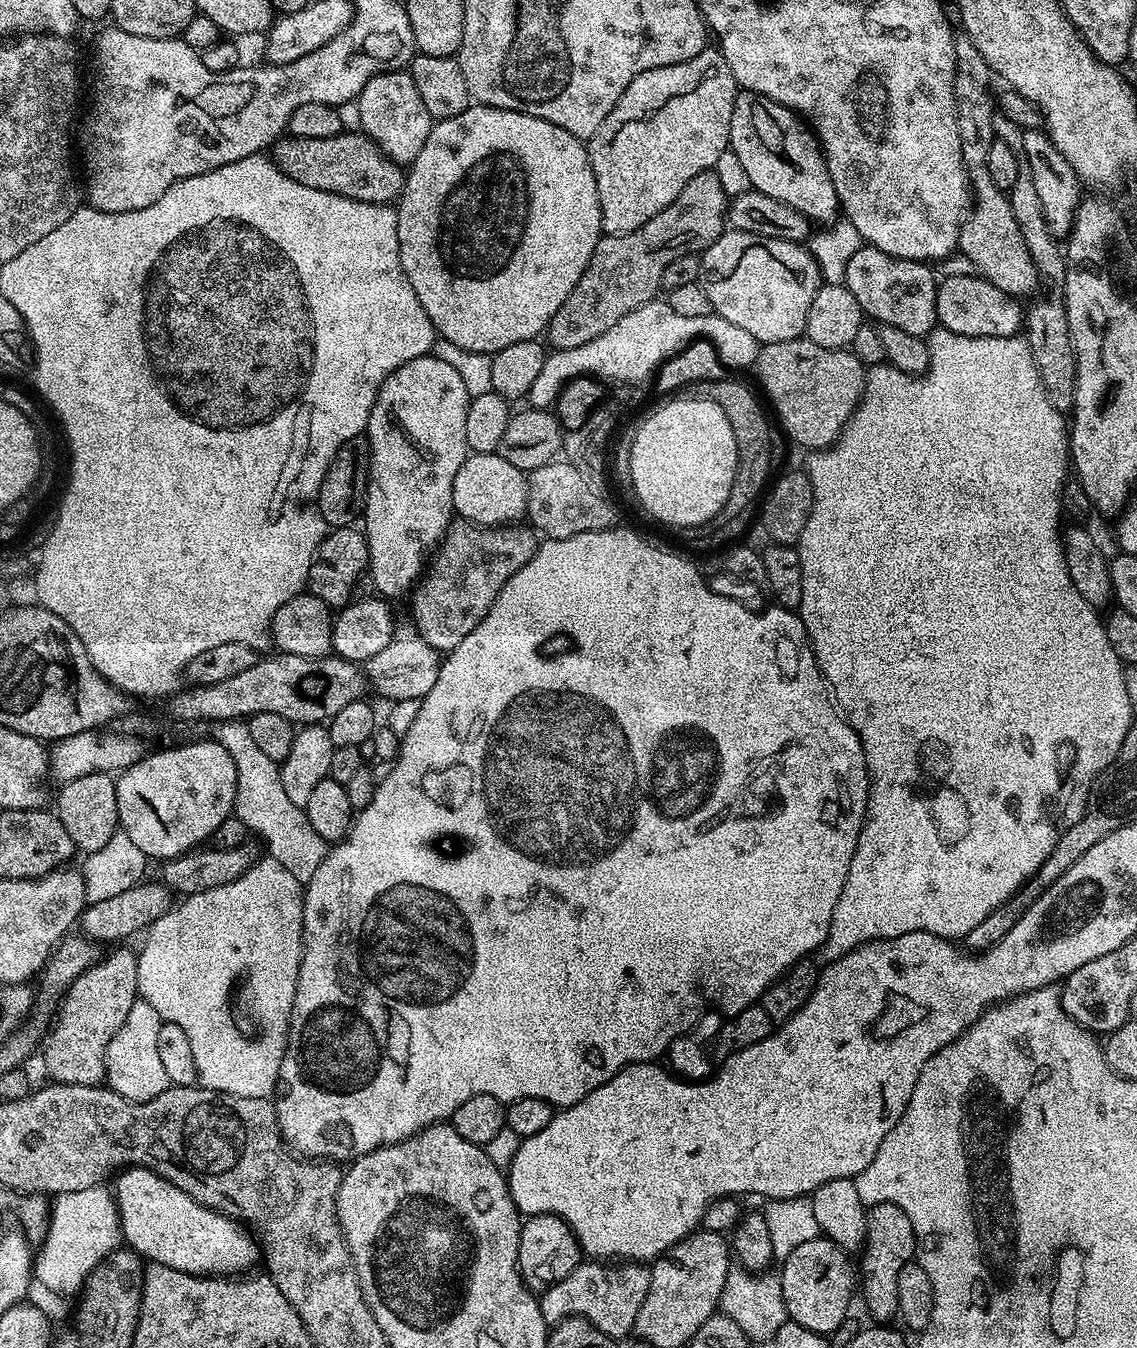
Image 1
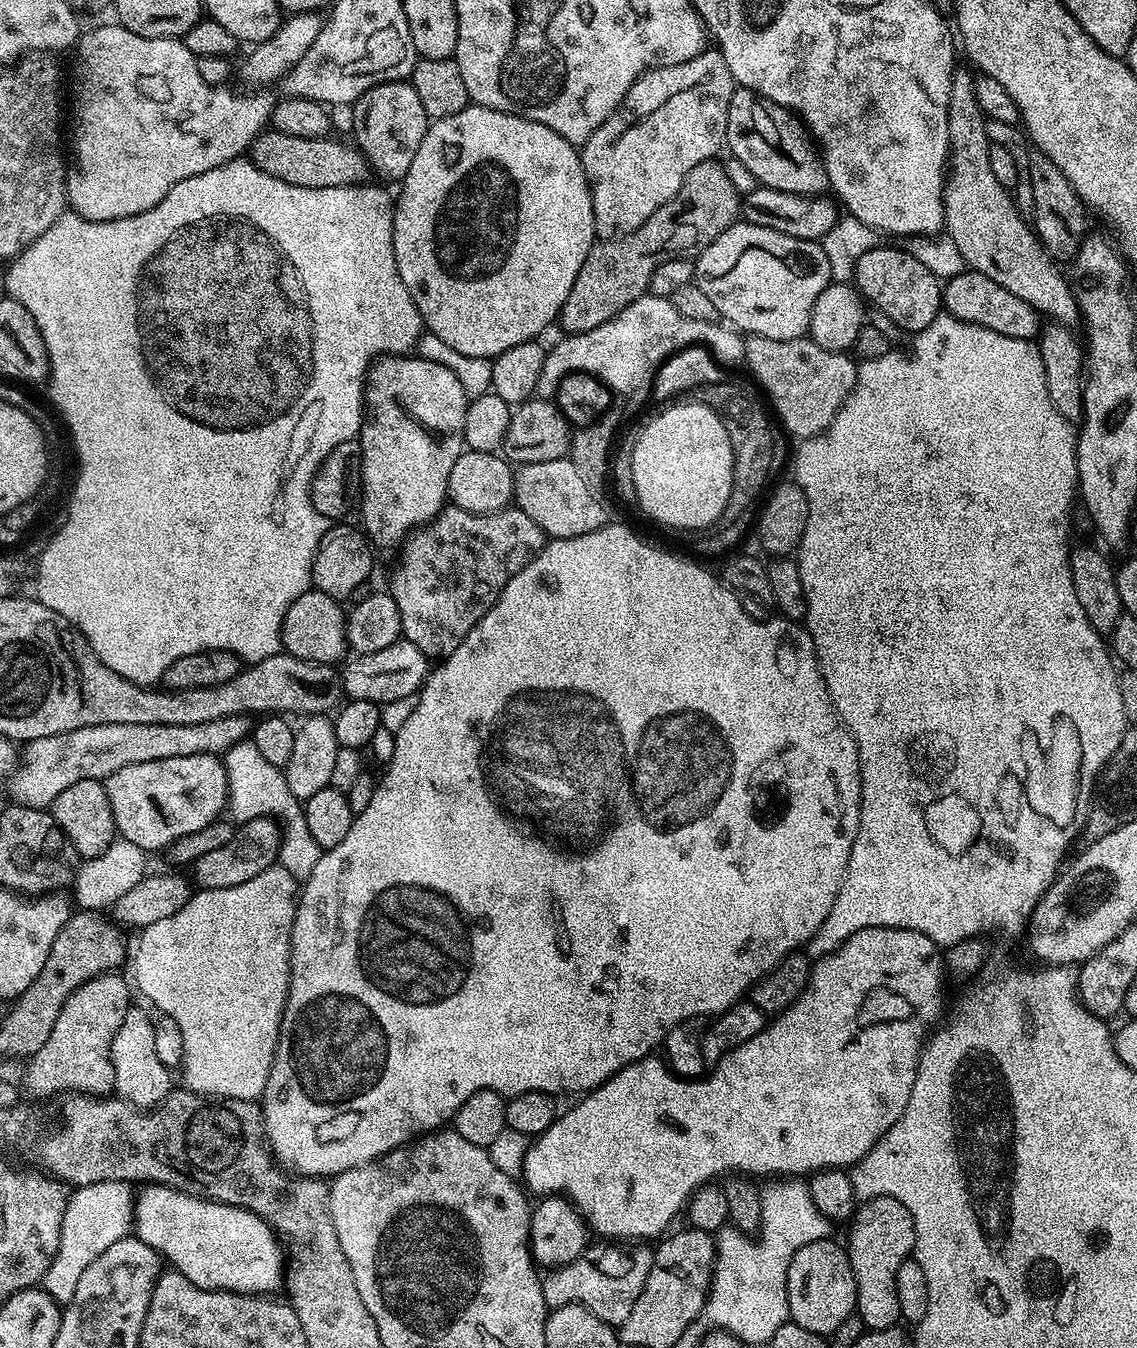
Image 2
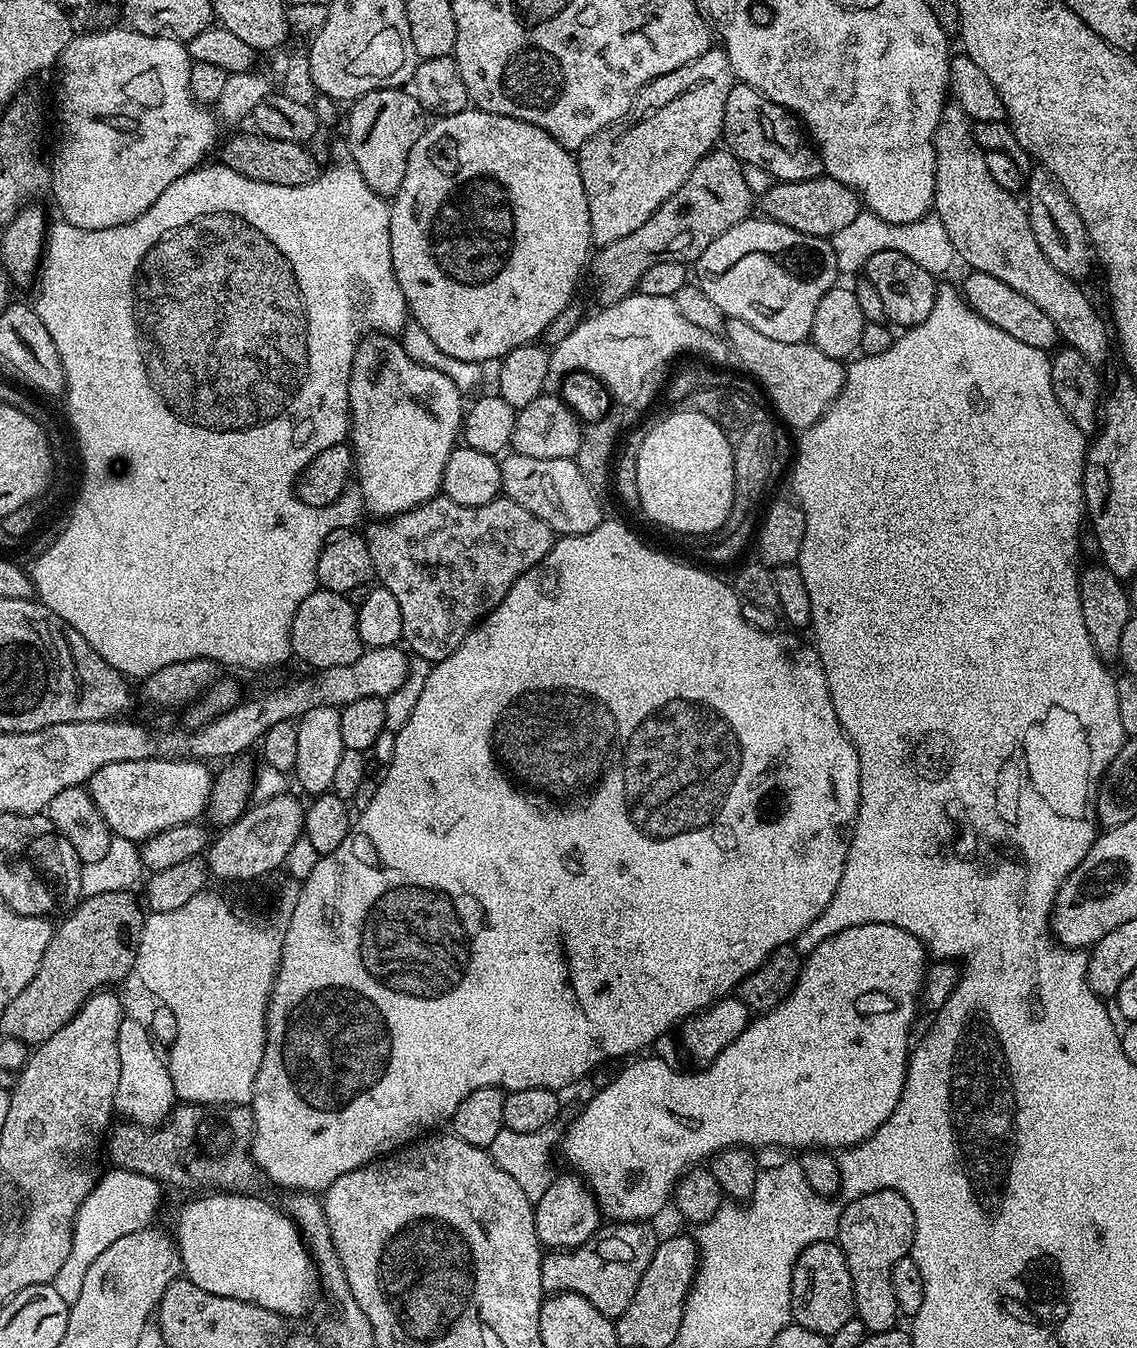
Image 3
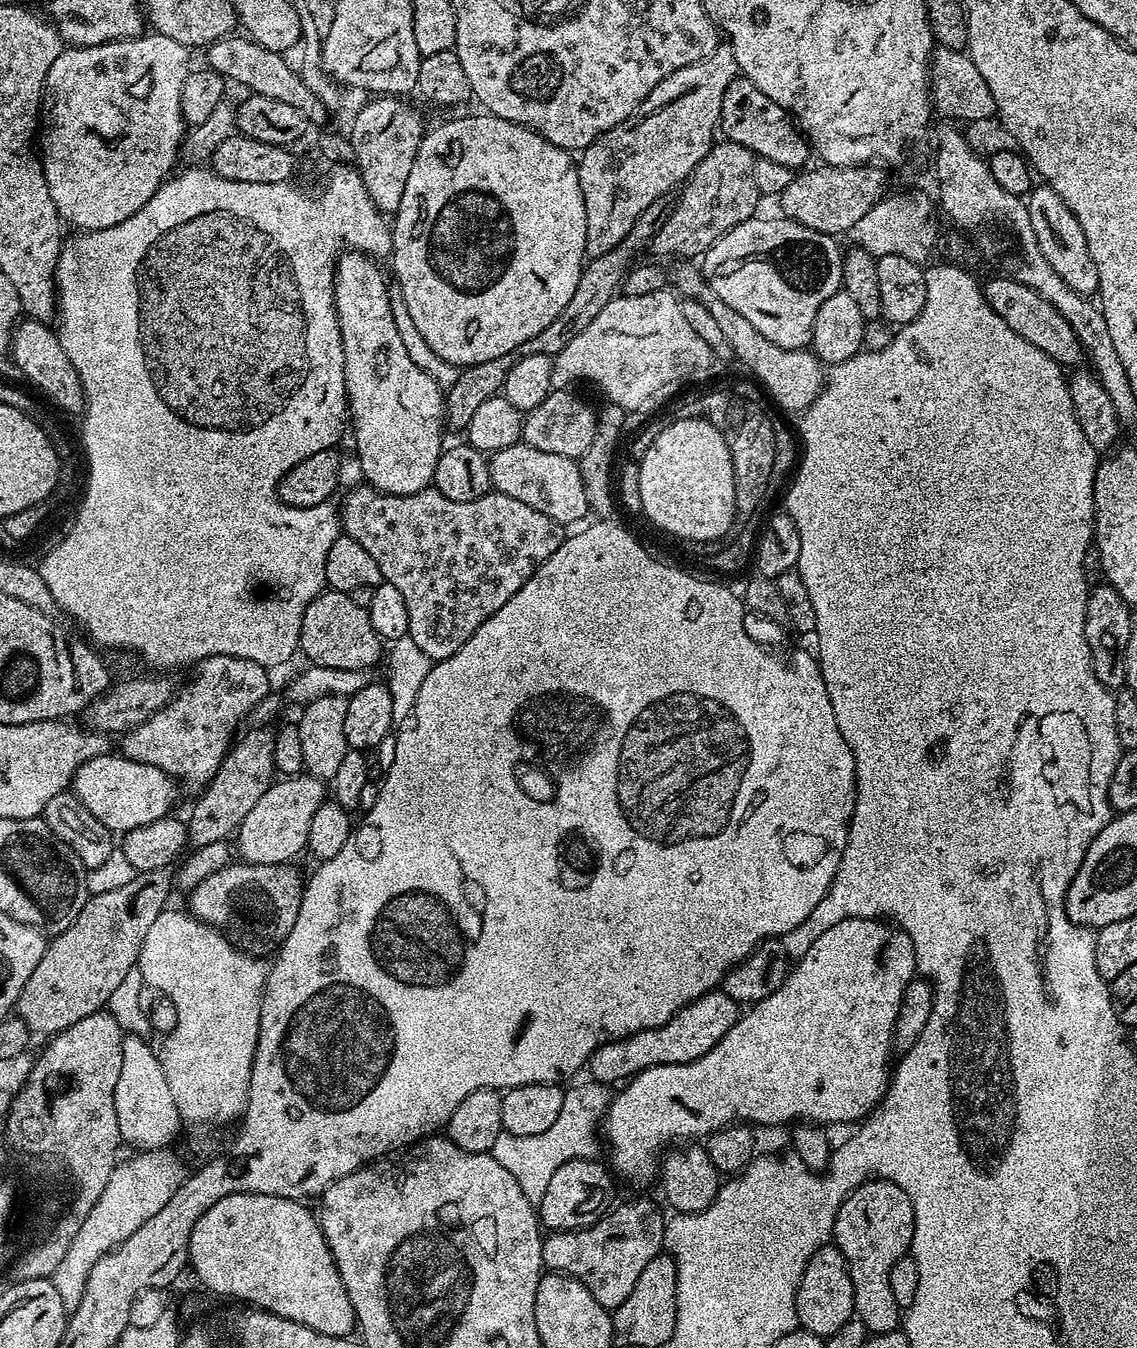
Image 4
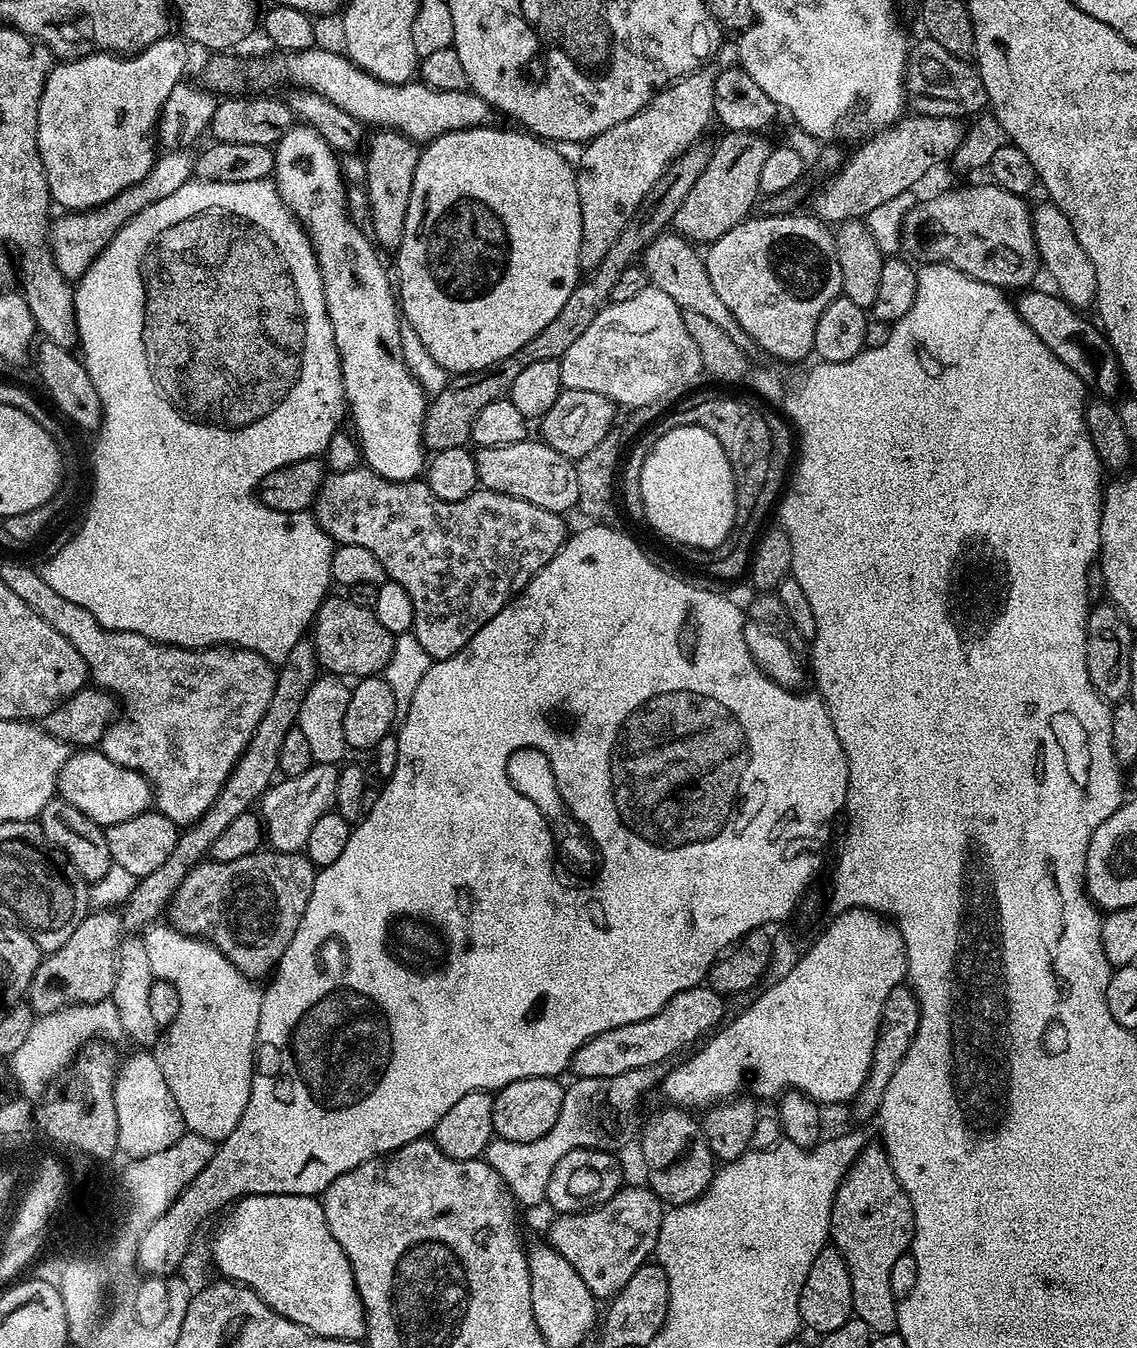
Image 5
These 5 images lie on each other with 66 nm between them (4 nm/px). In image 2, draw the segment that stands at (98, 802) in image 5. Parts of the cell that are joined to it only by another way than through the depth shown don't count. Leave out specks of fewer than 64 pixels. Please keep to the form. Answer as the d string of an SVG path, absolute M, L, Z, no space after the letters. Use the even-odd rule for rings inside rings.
M210 752L190 754L182 758L162 758L158 762L138 762L138 766L122 766L122 770L107 777L104 789L110 798L119 839L134 842L134 846L146 854L163 853L178 838L194 834L221 819L223 812L220 811L230 800L230 772L219 755Z

